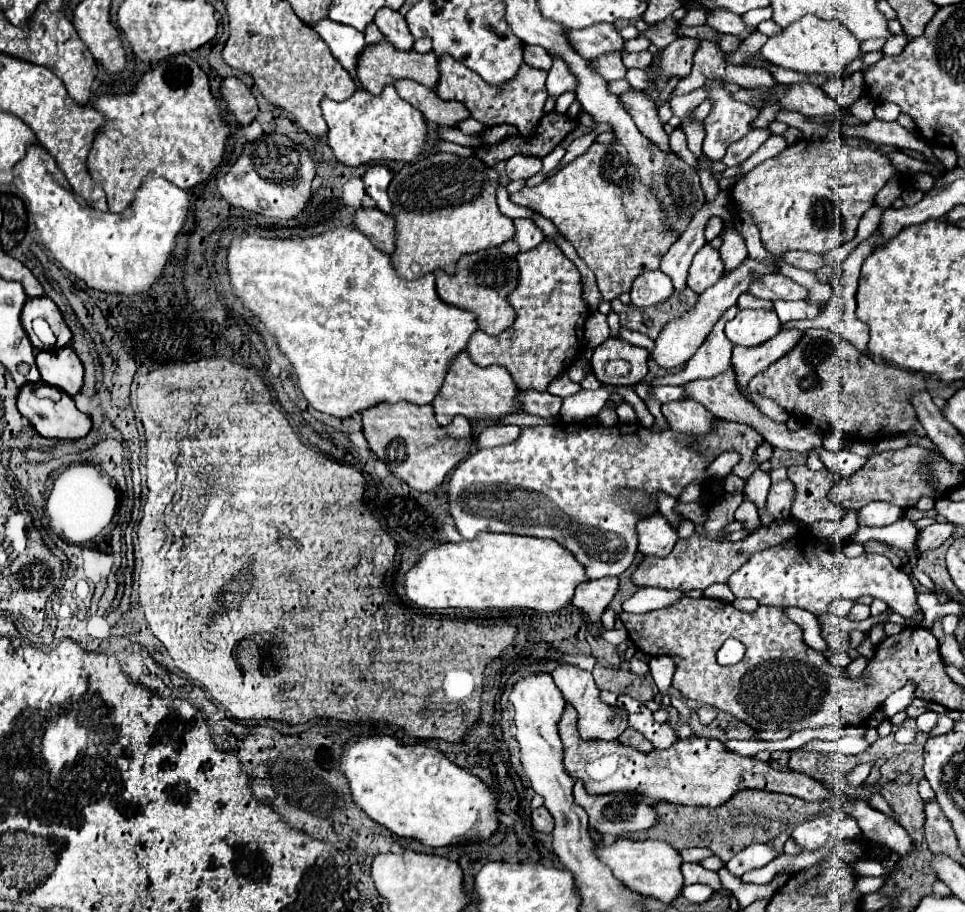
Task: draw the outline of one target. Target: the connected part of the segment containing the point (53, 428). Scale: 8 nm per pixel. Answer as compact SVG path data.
M23 385L17 397L17 407L31 421L39 435L47 439L75 441L87 437L91 419L75 407L75 401L63 393L59 401L35 395L35 385Z

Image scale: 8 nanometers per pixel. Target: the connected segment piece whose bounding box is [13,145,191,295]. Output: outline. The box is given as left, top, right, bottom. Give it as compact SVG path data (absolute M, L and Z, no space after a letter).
M31 145L27 155L13 167L15 187L29 199L41 241L53 257L87 287L105 293L137 295L151 289L163 275L175 249L175 239L189 215L189 193L163 177L147 177L133 205L121 213L101 213L81 195L75 195L65 175L47 149Z

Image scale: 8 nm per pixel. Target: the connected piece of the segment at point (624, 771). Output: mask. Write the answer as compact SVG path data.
M565 707L565 717L561 717L561 729L559 729L561 741L565 745L565 769L571 777L581 779L585 783L587 793L593 793L593 795L613 793L613 791L639 791L655 801L669 801L669 803L679 803L679 805L699 805L699 807L719 807L743 789L785 793L785 795L793 795L793 797L799 797L805 801L821 801L821 799L831 797L831 793L813 777L807 777L807 775L791 771L791 769L773 767L755 757L743 757L739 753L729 751L717 739L701 739L701 737L681 739L665 751L639 753L637 749L623 747L619 741L581 741L581 737L577 737L575 727L577 727L577 713L573 713L573 709Z

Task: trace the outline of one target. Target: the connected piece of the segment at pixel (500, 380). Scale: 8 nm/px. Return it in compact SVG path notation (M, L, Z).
M461 353L461 357L457 357L457 361L453 361L453 365L449 367L449 373L445 377L445 383L441 387L439 397L431 403L435 409L435 417L439 421L439 425L449 425L453 421L455 415L463 415L467 419L495 419L499 421L505 415L517 413L519 411L519 403L517 403L517 385L511 379L509 371L505 371L503 367L479 367L475 365L467 353Z

